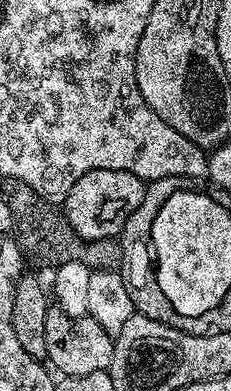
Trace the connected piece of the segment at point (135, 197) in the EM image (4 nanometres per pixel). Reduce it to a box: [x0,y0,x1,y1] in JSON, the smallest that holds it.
[64,170,147,240]

